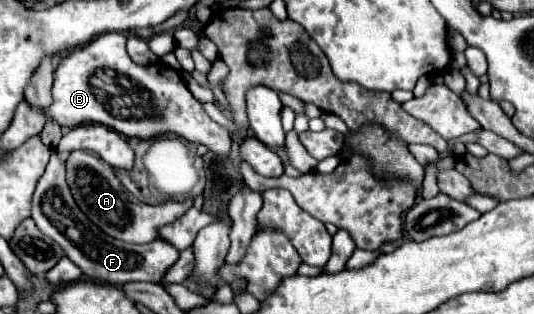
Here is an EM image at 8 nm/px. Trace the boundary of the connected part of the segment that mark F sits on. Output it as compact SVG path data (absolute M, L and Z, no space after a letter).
M54 152L32 196L32 220L36 222L38 230L50 236L54 242L58 242L64 254L84 272L84 276L88 276L94 282L112 286L124 286L126 282L160 282L166 270L178 260L178 250L174 246L168 246L168 242L160 240L140 246L126 244L110 236L106 240L106 234L100 232L100 228L94 226L86 218L86 214L76 206L64 176L64 162L60 162Z

